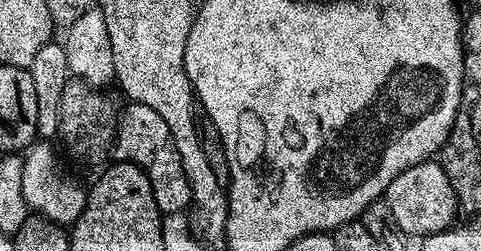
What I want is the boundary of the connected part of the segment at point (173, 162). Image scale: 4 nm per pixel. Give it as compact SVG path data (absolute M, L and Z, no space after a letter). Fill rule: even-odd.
M128 101L127 107L122 107L117 118L117 129L113 143L114 153L120 159L137 164L151 176L151 183L155 189L155 199L160 211L164 215L186 211L192 205L191 184L186 178L182 168L182 160L179 159L178 150L171 138L171 130L161 118L147 104Z

